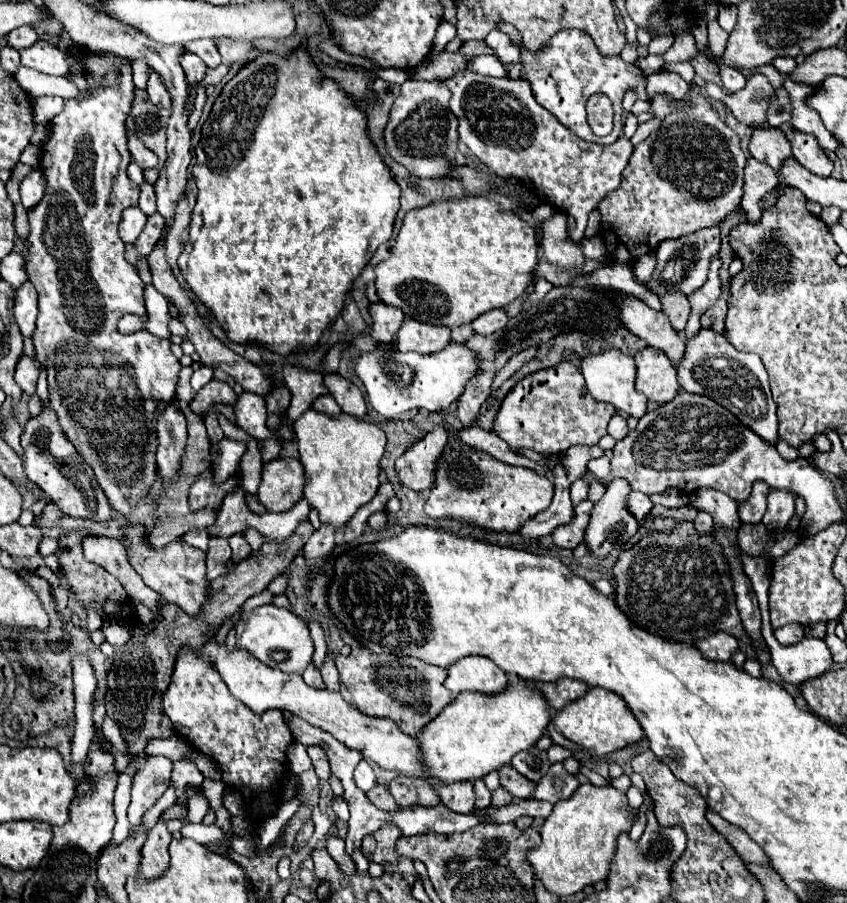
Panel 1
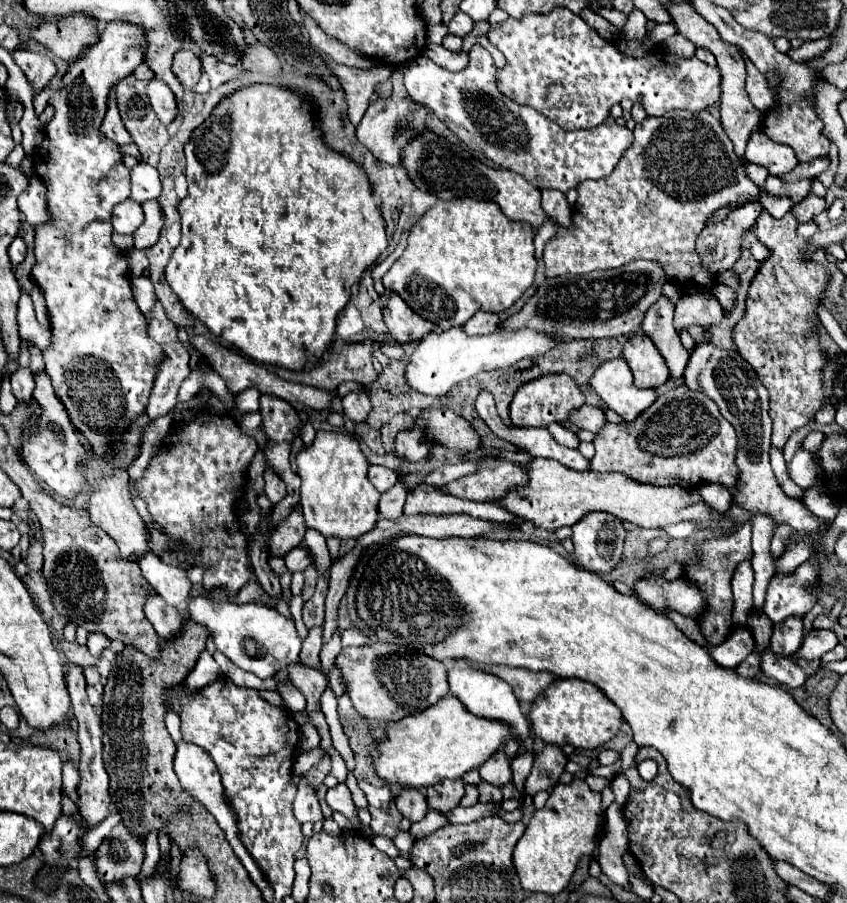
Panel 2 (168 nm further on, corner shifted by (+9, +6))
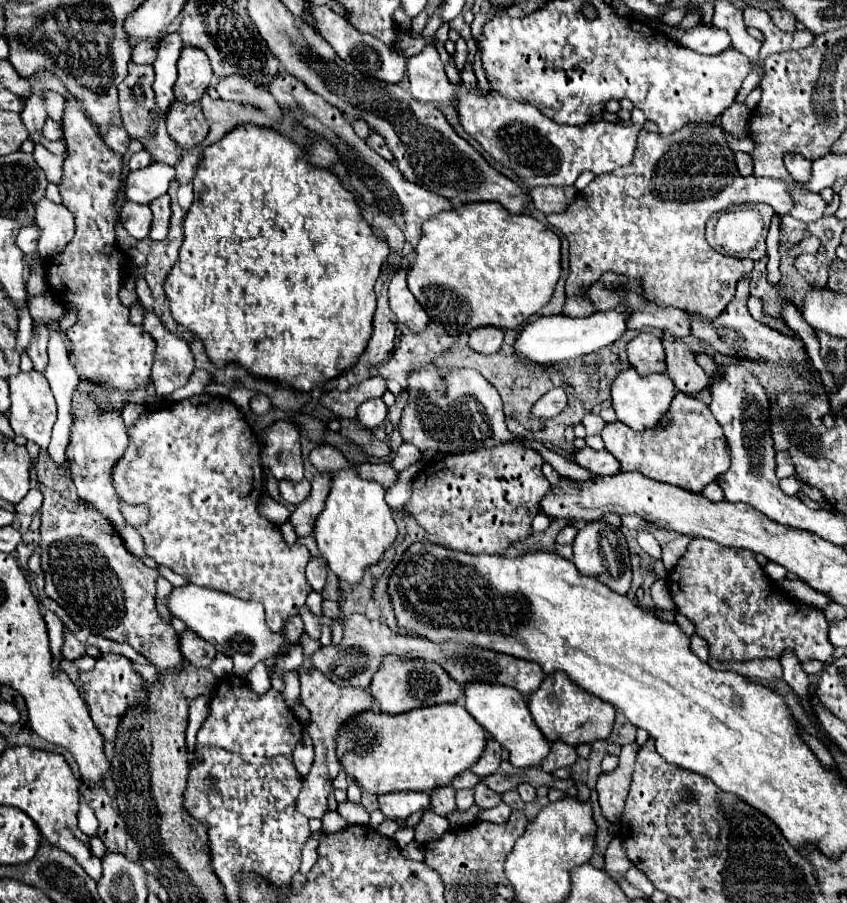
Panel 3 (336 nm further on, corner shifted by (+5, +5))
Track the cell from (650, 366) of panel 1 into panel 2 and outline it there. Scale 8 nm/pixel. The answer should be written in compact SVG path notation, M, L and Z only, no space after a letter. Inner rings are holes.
M633 335L623 345L623 359L633 371L635 385L641 389L659 387L669 379L665 359L647 335Z

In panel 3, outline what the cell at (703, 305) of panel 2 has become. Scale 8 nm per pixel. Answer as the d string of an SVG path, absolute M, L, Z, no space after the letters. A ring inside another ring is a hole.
M749 278L741 279L736 286L735 300L713 320L703 320L699 314L689 314L689 324L693 336L711 344L713 350L721 354L741 354L749 358L763 358L763 360L795 360L801 362L807 358L805 344L801 338L781 334L767 324L761 324L751 318L747 312L747 296L749 296Z

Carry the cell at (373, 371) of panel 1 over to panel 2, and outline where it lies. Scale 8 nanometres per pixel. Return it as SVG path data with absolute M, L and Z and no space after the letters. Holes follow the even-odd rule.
M453 327L443 331L441 335L431 333L425 341L417 345L413 351L411 363L407 365L407 383L425 395L445 395L453 385L481 373L491 371L497 367L509 367L521 359L535 359L545 355L553 347L557 347L557 339L547 331L533 331L533 329L517 329L517 331L495 331L491 335L469 337L463 329Z

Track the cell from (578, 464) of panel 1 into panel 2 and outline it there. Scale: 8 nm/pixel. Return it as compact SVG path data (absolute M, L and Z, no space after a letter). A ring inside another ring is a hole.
M551 423L547 429L549 429L549 433L551 433L561 445L567 445L567 447L571 447L571 449L577 449L577 447L579 447L579 439L577 439L577 435L575 435L571 429L561 427L559 423Z

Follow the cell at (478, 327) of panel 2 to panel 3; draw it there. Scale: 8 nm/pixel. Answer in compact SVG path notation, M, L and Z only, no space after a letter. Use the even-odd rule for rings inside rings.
M493 326L477 328L477 332L471 332L471 338L469 338L469 346L477 352L483 352L483 354L497 352L501 342L503 342L503 330L493 328Z

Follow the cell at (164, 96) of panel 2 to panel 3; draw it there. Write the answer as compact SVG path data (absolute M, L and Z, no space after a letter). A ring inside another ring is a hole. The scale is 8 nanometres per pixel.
M173 100L167 112L167 132L181 148L193 148L195 144L203 142L209 126L201 106Z

